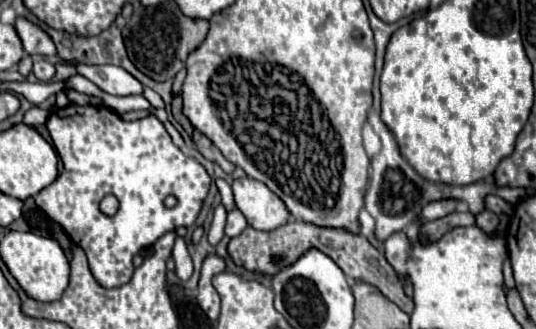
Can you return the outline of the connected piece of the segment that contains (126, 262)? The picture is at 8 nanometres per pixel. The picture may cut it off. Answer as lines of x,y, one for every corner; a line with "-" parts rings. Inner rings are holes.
69,104
49,116
47,130
63,162
63,170
51,186
43,188
35,196
35,202
51,220
65,228
65,232
77,246
85,250
89,258
89,268
101,286
115,288
129,282
135,270
131,266
131,260
139,250
155,244
155,240
161,238
165,232
175,230
177,226
191,226
195,222
199,212
175,212
175,208
165,208
163,200
169,194
175,196
175,174
177,184
211,184
211,178
197,160
185,156
171,142
167,130
153,114
135,122
125,122
105,106
-
105,194
115,194
119,198
119,210
115,216
105,216
99,210
99,202

